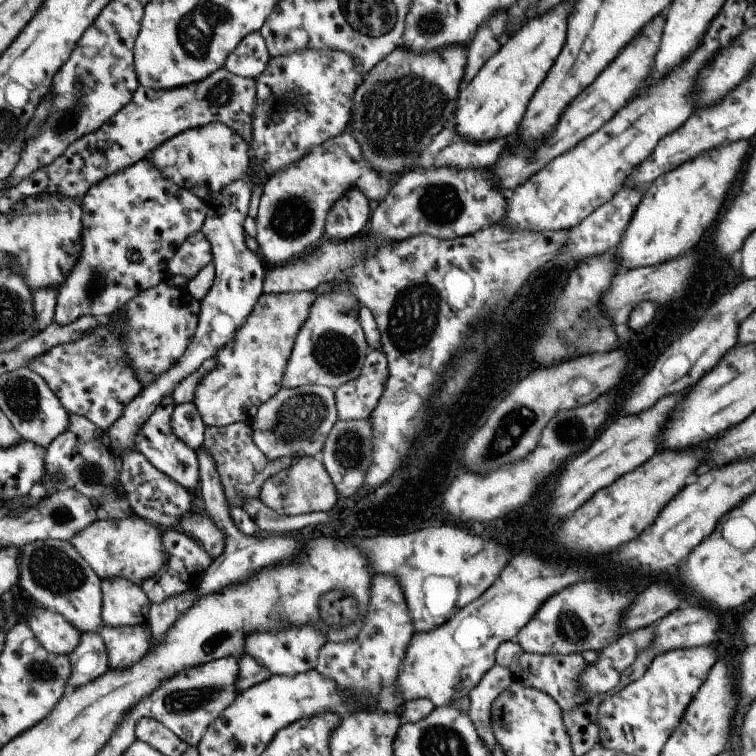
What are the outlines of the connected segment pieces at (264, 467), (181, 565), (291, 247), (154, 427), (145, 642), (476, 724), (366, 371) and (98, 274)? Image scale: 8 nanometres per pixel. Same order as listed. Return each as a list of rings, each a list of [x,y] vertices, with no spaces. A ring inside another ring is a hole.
[[[235,422],[222,427],[206,426],[203,433],[201,448],[215,462],[215,470],[219,476],[219,484],[223,488],[227,506],[241,507],[245,498],[257,498],[259,488],[267,478],[285,470],[290,459],[267,460],[263,453],[253,444],[253,432],[248,423]]]
[[[162,529],[161,530],[161,548],[165,550],[165,564],[163,568],[151,578],[145,578],[139,582],[145,596],[147,596],[150,603],[159,604],[173,596],[173,594],[183,594],[187,590],[192,590],[197,587],[197,583],[202,576],[203,570],[212,562],[212,556],[205,552],[201,545],[197,544],[194,538],[189,537],[187,534],[180,532],[178,529]]]
[[[339,133],[324,140],[299,160],[272,174],[262,186],[254,217],[257,254],[266,266],[279,266],[290,262],[295,256],[301,257],[305,246],[311,246],[323,236],[324,220],[329,208],[349,188],[359,190],[374,204],[385,198],[394,183],[395,176],[391,176],[391,180],[383,180],[383,176],[379,176],[371,164],[367,164],[351,134]]]
[[[171,394],[163,396],[163,400],[160,400],[155,410],[145,420],[145,424],[135,434],[133,447],[147,459],[149,464],[160,470],[164,476],[172,478],[179,486],[195,494],[199,484],[197,457],[195,451],[187,448],[183,441],[179,440],[174,432],[171,432],[169,420],[171,420],[170,416],[174,406]]]
[[[145,624],[117,627],[102,625],[98,634],[105,644],[110,670],[123,670],[135,664],[151,648],[151,632]]]
[[[493,665],[469,693],[469,708],[466,711],[477,736],[491,749],[495,744],[490,721],[492,702],[511,684],[512,676],[508,665]]]
[[[381,350],[368,352],[360,373],[333,391],[338,420],[368,418],[383,392],[387,377],[384,353]]]
[[[147,157],[93,184],[81,199],[83,230],[79,258],[56,292],[53,324],[65,326],[89,312],[109,316],[140,292],[153,288],[160,281],[165,282],[169,278],[167,263],[183,240],[200,230],[206,207],[205,201],[163,178]]]

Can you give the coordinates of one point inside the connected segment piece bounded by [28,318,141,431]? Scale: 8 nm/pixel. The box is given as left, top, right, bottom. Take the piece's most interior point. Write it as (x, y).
(89, 377)

